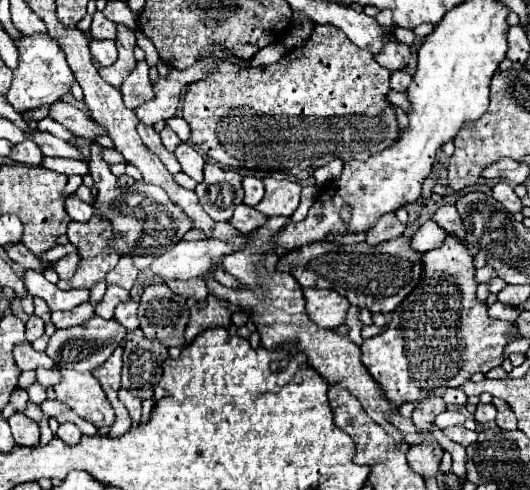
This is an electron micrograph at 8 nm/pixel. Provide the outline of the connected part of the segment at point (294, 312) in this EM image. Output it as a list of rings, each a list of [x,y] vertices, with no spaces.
[[[317,186],[303,187],[300,204],[294,212],[293,217],[268,218],[266,225],[262,225],[260,229],[256,229],[256,231],[250,233],[254,239],[250,239],[250,243],[248,243],[246,249],[242,249],[238,253],[232,253],[232,255],[228,255],[228,257],[222,259],[224,271],[230,273],[230,275],[234,275],[242,283],[254,283],[252,289],[226,289],[220,283],[216,283],[212,279],[212,273],[214,273],[216,265],[212,267],[212,271],[208,275],[204,275],[204,281],[206,281],[206,285],[208,285],[208,289],[210,289],[212,295],[216,295],[218,299],[224,299],[224,301],[230,301],[230,303],[240,305],[242,311],[250,315],[250,319],[256,323],[256,329],[258,329],[258,333],[262,337],[262,345],[264,347],[276,349],[282,341],[298,339],[298,351],[302,351],[308,357],[310,367],[314,367],[328,381],[328,385],[346,387],[360,401],[360,405],[364,407],[364,411],[374,421],[382,423],[382,427],[386,431],[390,431],[390,435],[398,443],[402,443],[400,431],[386,421],[386,415],[398,413],[398,409],[390,401],[386,403],[386,399],[382,399],[382,389],[378,389],[378,383],[370,377],[370,373],[366,371],[366,367],[360,361],[360,347],[356,343],[352,343],[348,335],[340,335],[340,333],[336,333],[332,329],[322,329],[322,327],[312,325],[312,319],[306,313],[306,299],[302,295],[302,287],[298,285],[298,281],[294,281],[292,275],[288,275],[288,273],[274,271],[274,265],[276,265],[276,259],[278,259],[278,255],[274,251],[276,231],[292,221],[296,223],[304,220],[310,207],[317,199],[317,192],[319,192]]]

